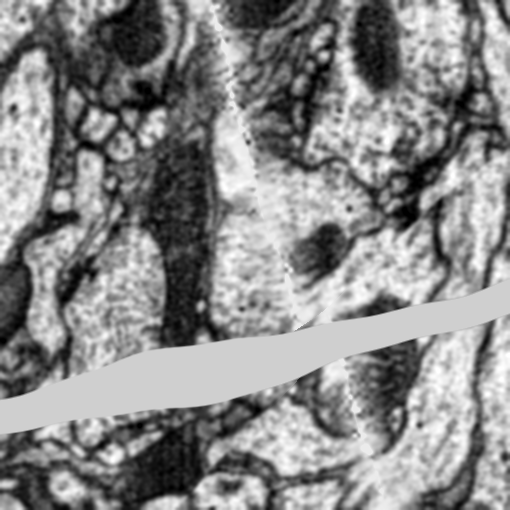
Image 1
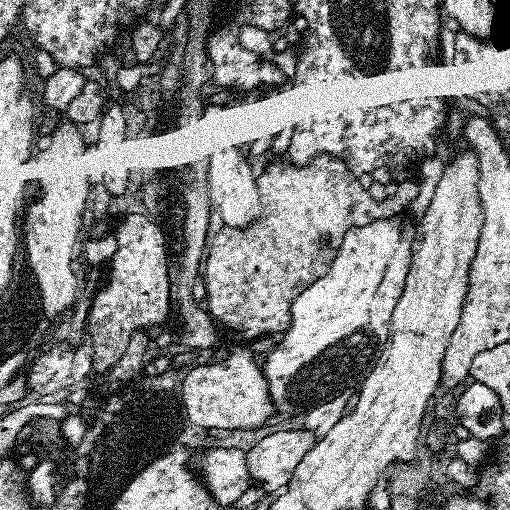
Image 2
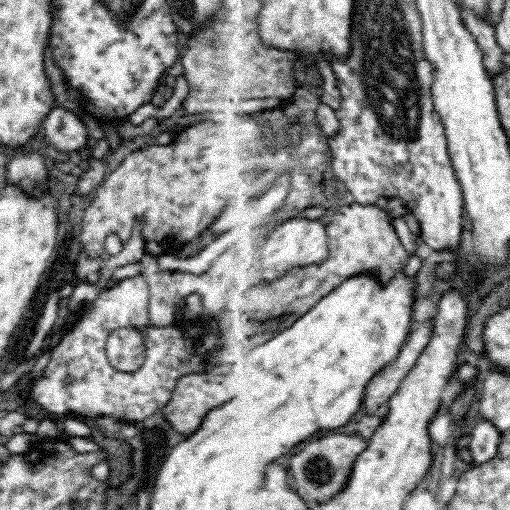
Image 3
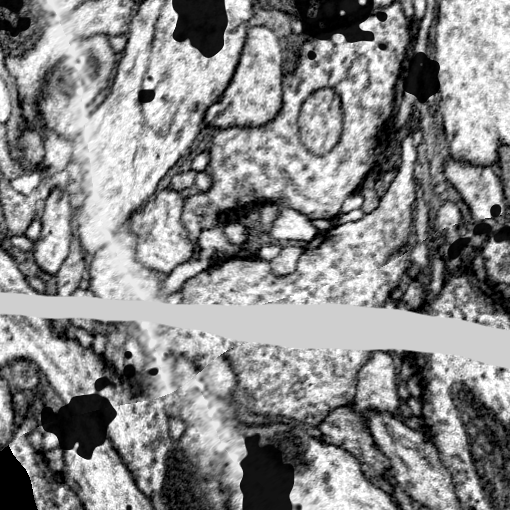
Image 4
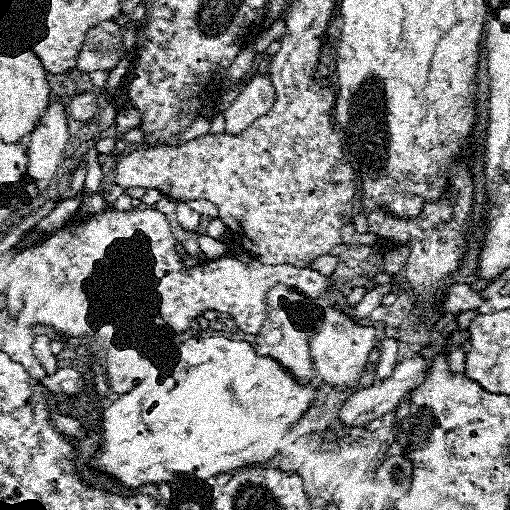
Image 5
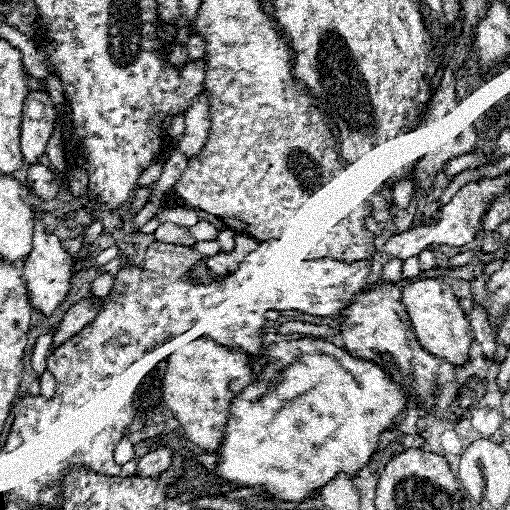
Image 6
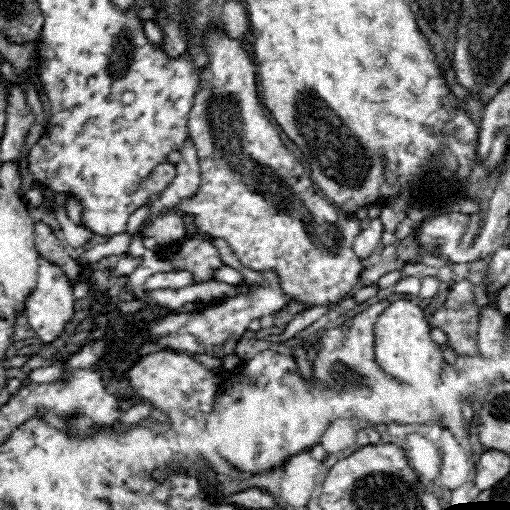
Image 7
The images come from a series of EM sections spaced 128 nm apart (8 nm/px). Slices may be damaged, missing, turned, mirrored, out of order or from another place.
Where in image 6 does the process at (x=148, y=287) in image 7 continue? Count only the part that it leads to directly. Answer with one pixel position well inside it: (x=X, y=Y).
(x=226, y=238)

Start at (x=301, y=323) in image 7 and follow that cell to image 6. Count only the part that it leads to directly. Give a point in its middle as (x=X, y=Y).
(x=391, y=274)

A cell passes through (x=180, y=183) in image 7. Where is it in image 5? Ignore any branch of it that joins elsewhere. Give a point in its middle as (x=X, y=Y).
(x=258, y=98)

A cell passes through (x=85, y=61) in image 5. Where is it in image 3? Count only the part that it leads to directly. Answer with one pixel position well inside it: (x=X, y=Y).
(x=64, y=131)

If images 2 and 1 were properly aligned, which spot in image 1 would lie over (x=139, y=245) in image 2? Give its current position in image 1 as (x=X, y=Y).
(x=142, y=256)

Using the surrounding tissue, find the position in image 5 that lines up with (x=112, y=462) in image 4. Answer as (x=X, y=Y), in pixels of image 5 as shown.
(x=483, y=245)

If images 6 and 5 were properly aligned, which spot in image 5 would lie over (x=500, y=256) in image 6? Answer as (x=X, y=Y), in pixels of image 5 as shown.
(x=436, y=351)

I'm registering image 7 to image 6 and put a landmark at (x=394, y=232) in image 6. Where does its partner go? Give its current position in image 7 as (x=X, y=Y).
(x=376, y=242)

